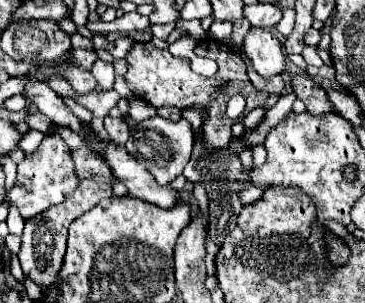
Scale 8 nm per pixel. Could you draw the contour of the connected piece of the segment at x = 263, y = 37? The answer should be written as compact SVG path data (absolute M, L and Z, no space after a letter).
M251 27L243 41L243 53L251 59L255 71L261 77L273 77L285 69L285 55L281 51L281 43L267 29Z

